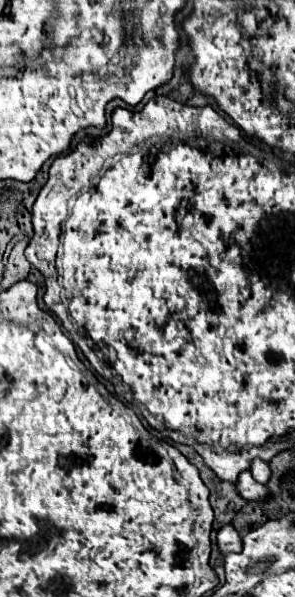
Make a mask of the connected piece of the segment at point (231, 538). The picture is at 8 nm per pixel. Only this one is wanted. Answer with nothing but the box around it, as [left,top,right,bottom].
[217,525,243,553]

